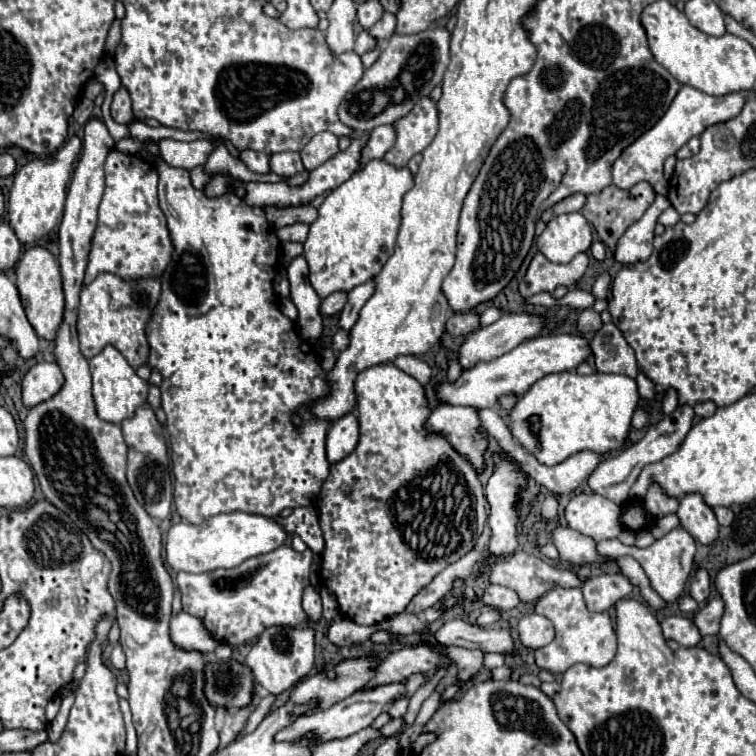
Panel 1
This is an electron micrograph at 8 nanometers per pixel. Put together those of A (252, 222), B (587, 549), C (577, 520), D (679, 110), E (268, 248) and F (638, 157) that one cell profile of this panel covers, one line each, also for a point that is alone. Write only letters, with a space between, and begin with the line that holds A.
A E
B
C
D F

